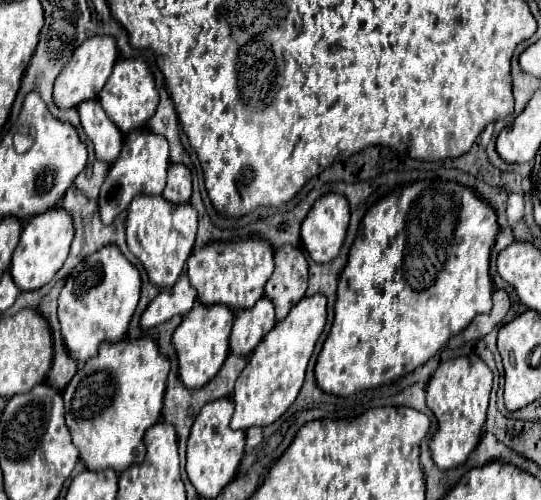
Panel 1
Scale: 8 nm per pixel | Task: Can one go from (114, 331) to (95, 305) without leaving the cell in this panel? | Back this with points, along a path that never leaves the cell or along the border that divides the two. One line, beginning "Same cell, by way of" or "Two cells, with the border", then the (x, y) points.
Same cell, by way of (106, 320)

